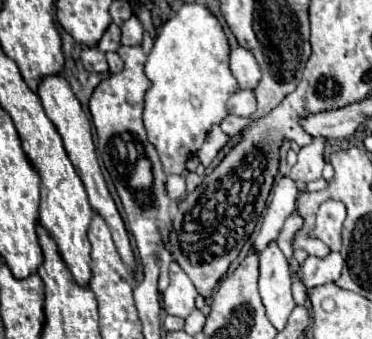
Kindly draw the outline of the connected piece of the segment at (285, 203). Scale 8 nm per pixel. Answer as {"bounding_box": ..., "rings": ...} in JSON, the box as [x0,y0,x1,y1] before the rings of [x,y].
{"bounding_box":[254,177,298,253],"rings":[[[280,177],[274,181],[274,199],[268,207],[262,229],[260,229],[258,237],[254,239],[256,253],[260,253],[270,241],[274,241],[278,237],[286,217],[290,217],[294,213],[296,195],[298,195],[298,187],[290,177]]]}

